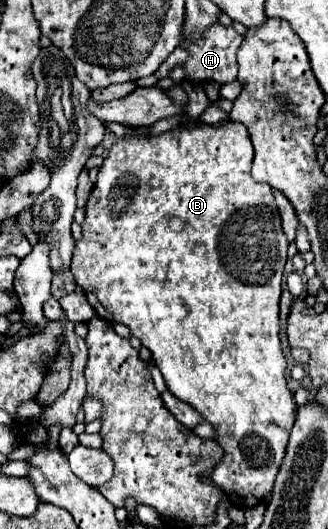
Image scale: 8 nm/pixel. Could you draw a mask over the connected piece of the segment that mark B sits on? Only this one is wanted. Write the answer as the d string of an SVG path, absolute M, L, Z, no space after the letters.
M225 121L221 125L181 125L157 137L121 137L109 149L103 165L99 169L99 179L89 195L85 207L85 223L83 223L83 239L77 241L71 273L75 283L83 287L87 301L95 309L95 313L109 323L123 323L131 329L131 333L153 353L155 365L159 367L167 389L179 397L181 401L195 407L217 431L217 443L223 447L225 455L221 463L217 463L213 471L213 481L225 491L229 501L235 507L247 509L259 505L267 493L273 489L275 475L279 471L279 463L285 455L287 439L295 421L295 401L293 393L287 389L285 379L285 355L279 343L279 295L281 295L281 277L287 257L287 237L281 229L281 217L273 199L273 191L267 183L257 183L251 177L251 161L253 161L253 145L247 129L241 123Z

